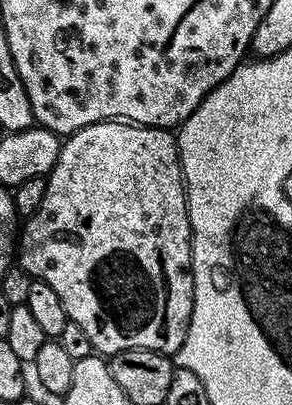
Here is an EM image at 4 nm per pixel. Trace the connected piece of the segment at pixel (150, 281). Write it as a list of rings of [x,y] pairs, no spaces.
[[[116,120],[98,122],[81,128],[62,143],[60,155],[51,172],[46,175],[47,187],[41,208],[22,223],[17,238],[17,264],[33,280],[41,280],[57,292],[67,317],[89,336],[92,351],[103,356],[120,354],[126,350],[156,350],[158,354],[174,355],[187,335],[193,312],[195,289],[191,275],[191,225],[187,211],[187,187],[183,185],[183,165],[179,163],[179,143],[170,129],[162,126],[137,126],[133,122]]]

